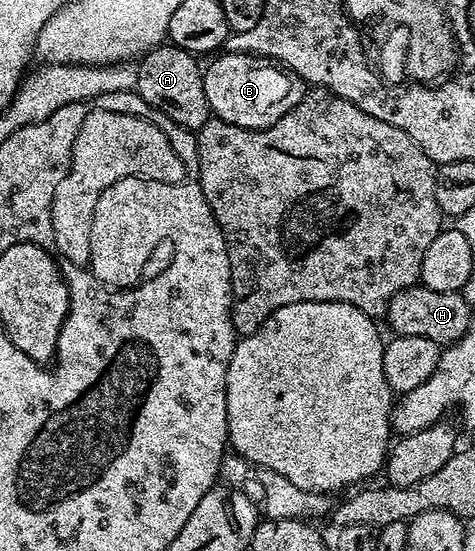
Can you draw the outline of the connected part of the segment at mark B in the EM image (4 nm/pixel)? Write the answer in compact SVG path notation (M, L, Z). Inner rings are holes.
M237 51L220 53L213 59L216 60L209 67L207 64L203 68L208 110L215 118L230 125L238 125L251 131L266 129L274 125L274 121L286 117L286 113L290 113L306 93L303 79L271 59Z

